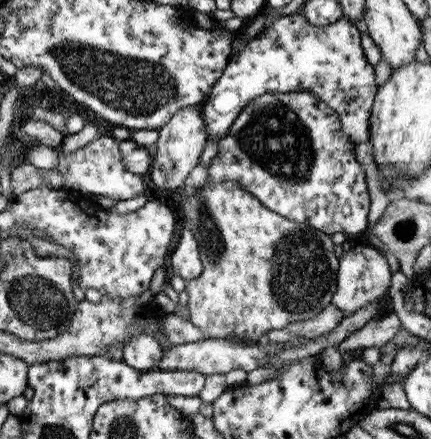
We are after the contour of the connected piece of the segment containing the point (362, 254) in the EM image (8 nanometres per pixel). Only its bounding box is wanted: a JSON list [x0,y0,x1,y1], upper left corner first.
[332,241,393,317]

